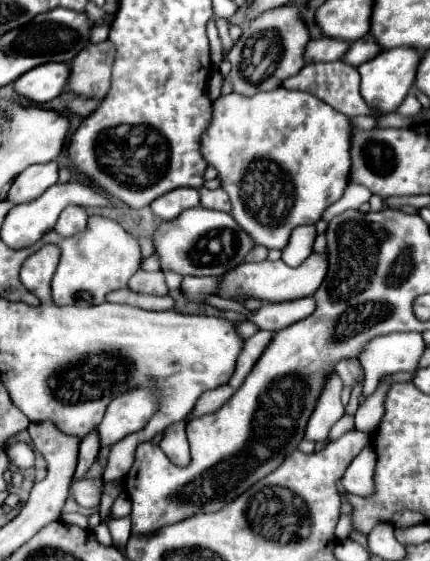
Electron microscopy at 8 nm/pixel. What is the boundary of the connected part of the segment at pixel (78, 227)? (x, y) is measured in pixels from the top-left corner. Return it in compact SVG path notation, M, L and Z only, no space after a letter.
M69 205L59 215L59 221L57 221L55 229L57 229L57 233L61 233L65 237L71 237L71 235L83 231L85 225L87 225L87 211L81 209L79 205Z

